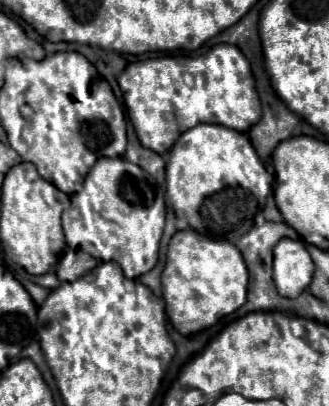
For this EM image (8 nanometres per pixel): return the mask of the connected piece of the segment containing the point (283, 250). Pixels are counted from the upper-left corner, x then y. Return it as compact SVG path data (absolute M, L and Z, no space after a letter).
M283 238L273 248L273 280L285 298L297 298L313 278L313 260L301 240Z

